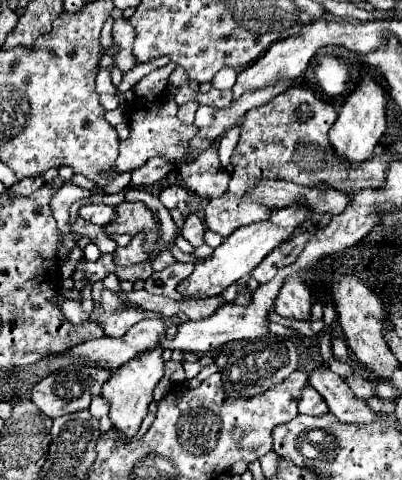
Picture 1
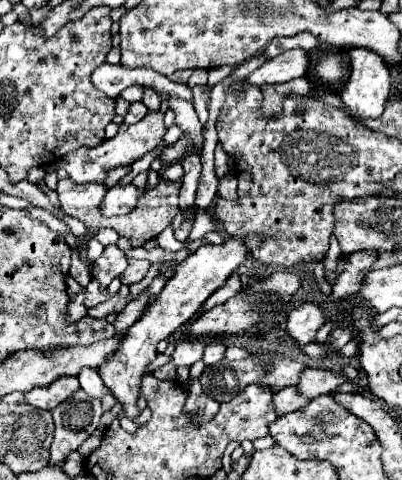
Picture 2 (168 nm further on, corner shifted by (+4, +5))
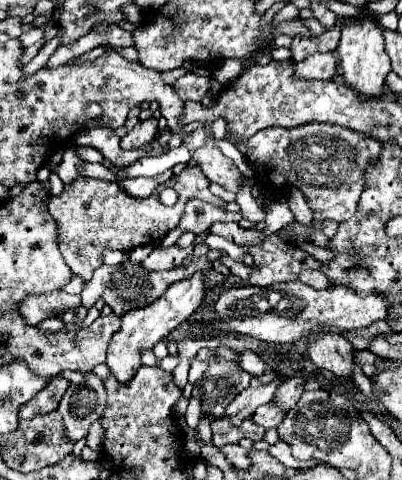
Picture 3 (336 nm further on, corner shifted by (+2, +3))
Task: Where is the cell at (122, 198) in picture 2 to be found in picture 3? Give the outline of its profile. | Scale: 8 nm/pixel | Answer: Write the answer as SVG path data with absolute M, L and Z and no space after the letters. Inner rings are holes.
M172 169L164 171L162 175L150 177L150 179L144 179L144 177L138 177L138 179L122 179L120 185L122 185L122 187L126 189L126 193L130 193L132 197L142 197L142 199L144 199L144 197L152 195L152 191L154 191L158 185L166 183L170 177L172 177Z

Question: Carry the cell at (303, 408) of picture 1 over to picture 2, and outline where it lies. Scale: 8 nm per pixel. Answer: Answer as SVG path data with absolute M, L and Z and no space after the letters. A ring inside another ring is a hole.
M284 387L282 391L278 391L274 395L274 409L276 413L280 415L286 415L286 413L292 413L292 411L298 411L302 407L306 407L310 403L310 399L302 397L296 387Z

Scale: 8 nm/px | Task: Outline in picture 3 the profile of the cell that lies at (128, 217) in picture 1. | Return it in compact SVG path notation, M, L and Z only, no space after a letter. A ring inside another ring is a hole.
M186 167L180 175L174 175L172 179L168 179L168 183L164 183L164 187L174 187L174 191L178 193L176 205L164 207L158 201L158 195L164 187L156 187L156 191L148 199L132 199L130 195L124 197L124 191L120 191L118 181L80 177L80 179L76 179L76 183L64 185L64 191L58 197L52 197L48 201L48 213L56 221L56 227L60 233L60 241L58 241L60 251L62 251L68 267L76 275L80 275L84 281L88 281L92 277L94 269L102 265L100 255L106 249L132 251L140 245L154 245L168 231L176 229L184 215L184 205L190 199L200 199L200 201L206 201L210 205L224 209L226 203L222 199L214 197L210 193L208 185L210 185L210 181L200 171L200 167Z

